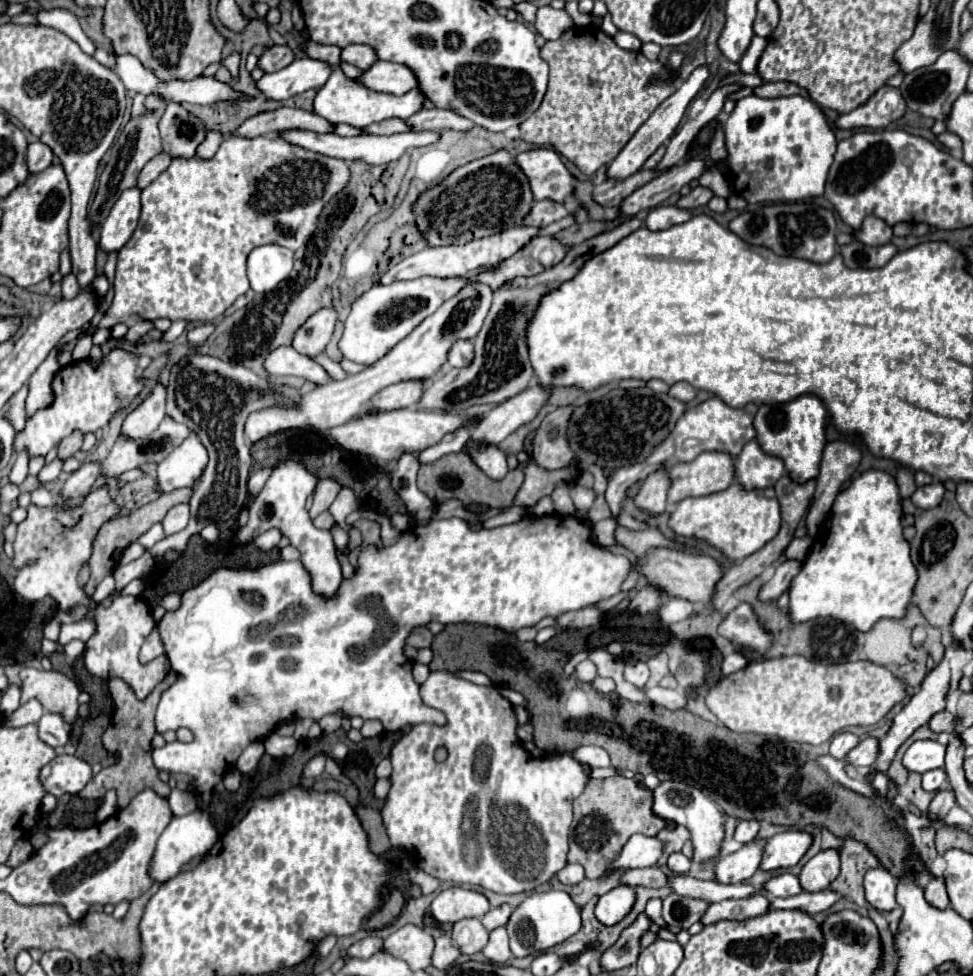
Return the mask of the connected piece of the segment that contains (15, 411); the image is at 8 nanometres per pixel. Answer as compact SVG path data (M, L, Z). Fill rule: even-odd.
M25 384L25 386L11 398L11 402L9 402L9 406L7 406L7 418L13 422L13 426L15 426L17 432L25 430L25 422L27 422L27 418L25 418L25 398L27 398L27 392L29 392L29 386Z

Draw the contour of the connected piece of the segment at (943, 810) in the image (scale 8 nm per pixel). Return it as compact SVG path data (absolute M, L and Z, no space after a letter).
M947 788L947 790L939 790L939 792L935 794L931 806L929 806L929 812L931 812L933 818L937 818L937 820L941 822L941 820L947 816L947 812L949 812L955 804L957 804L957 800L955 800L951 788Z

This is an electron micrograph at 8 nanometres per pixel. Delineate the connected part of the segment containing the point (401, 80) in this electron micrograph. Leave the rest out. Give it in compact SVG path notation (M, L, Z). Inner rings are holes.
M377 62L371 70L365 70L359 82L377 92L389 92L399 96L417 88L415 72L411 68L405 68L403 64L393 62Z

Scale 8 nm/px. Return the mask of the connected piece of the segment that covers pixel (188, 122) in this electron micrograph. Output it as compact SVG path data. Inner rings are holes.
M169 102L159 120L159 132L163 140L163 152L167 152L169 156L191 158L195 154L197 144L203 142L207 128L181 104Z

